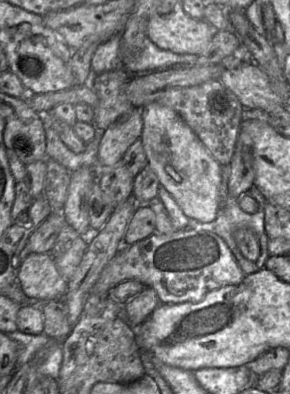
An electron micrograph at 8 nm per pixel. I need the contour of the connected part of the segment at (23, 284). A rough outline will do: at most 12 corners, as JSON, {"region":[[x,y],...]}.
{"region":[[49,253],[23,258],[17,282],[31,300],[68,290]]}

